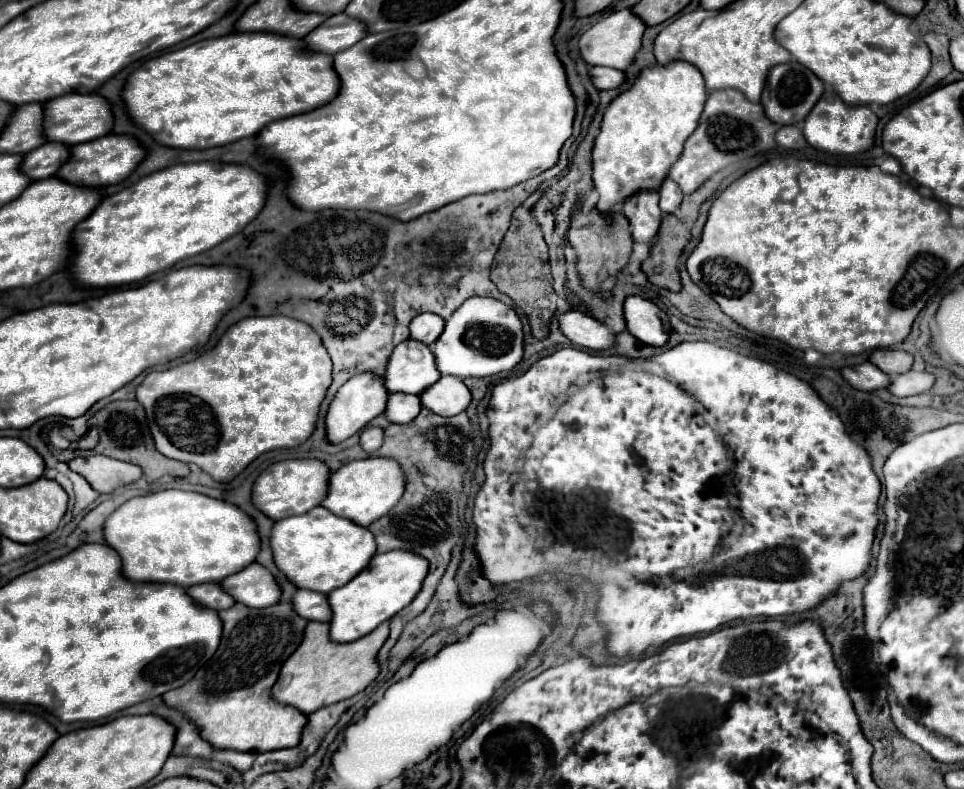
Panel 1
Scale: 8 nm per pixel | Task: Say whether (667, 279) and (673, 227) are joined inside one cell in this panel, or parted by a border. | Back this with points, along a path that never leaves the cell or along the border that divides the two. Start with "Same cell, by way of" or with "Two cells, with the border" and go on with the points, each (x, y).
Same cell, by way of (668, 253)

